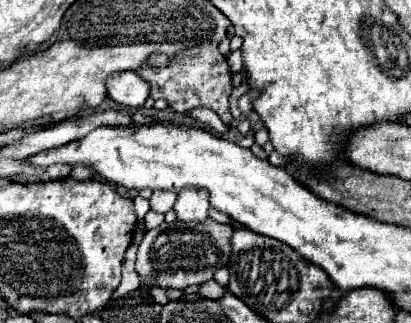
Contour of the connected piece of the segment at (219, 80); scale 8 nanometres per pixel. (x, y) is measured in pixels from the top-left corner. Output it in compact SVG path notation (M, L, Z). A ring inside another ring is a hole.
M206 41L186 47L184 51L180 51L180 55L174 55L172 59L154 53L148 57L148 61L140 65L136 73L150 85L150 97L166 99L170 109L174 109L176 113L186 113L194 107L208 107L218 113L224 125L232 125L232 115L228 109L228 99L234 89L232 73L226 57L218 51L218 43Z

